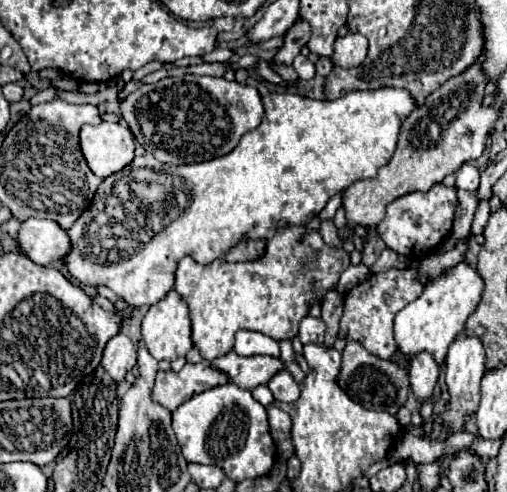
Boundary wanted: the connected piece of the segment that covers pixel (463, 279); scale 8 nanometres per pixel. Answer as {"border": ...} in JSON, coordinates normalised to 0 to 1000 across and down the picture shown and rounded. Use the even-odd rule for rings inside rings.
{"border":[[[909,533],[905,541],[897,541],[897,549],[882,549],[874,565],[846,573],[834,598],[819,614],[803,618],[779,642],[775,671],[779,671],[783,707],[803,728],[815,728],[830,715],[846,715],[862,732],[862,740],[874,740],[886,699],[917,671],[917,654],[945,622],[949,598],[953,598],[953,569],[945,565],[937,545]]]}

